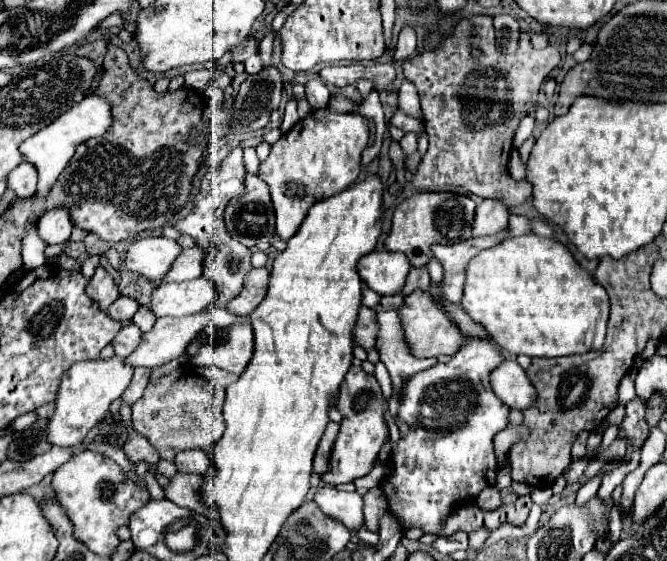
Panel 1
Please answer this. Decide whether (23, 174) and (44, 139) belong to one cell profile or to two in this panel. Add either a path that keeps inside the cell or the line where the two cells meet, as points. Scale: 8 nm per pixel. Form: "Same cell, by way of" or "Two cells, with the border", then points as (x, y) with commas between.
Two cells, with the border (24, 161), (30, 162), (30, 165), (33, 165), (34, 169), (37, 170), (38, 184), (36, 187), (36, 195)

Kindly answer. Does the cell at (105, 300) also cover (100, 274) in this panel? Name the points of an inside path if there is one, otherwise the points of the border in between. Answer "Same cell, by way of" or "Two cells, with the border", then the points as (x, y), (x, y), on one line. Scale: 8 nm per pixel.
Same cell, by way of (100, 285)

